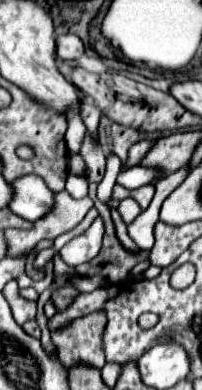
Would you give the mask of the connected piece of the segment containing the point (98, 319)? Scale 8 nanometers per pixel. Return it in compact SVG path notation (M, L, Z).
M94 311L90 315L84 315L82 321L74 319L68 325L54 329L50 333L52 343L58 345L58 353L62 361L70 367L70 363L84 361L90 365L104 367L106 355L104 355L104 329L106 329L106 313Z

